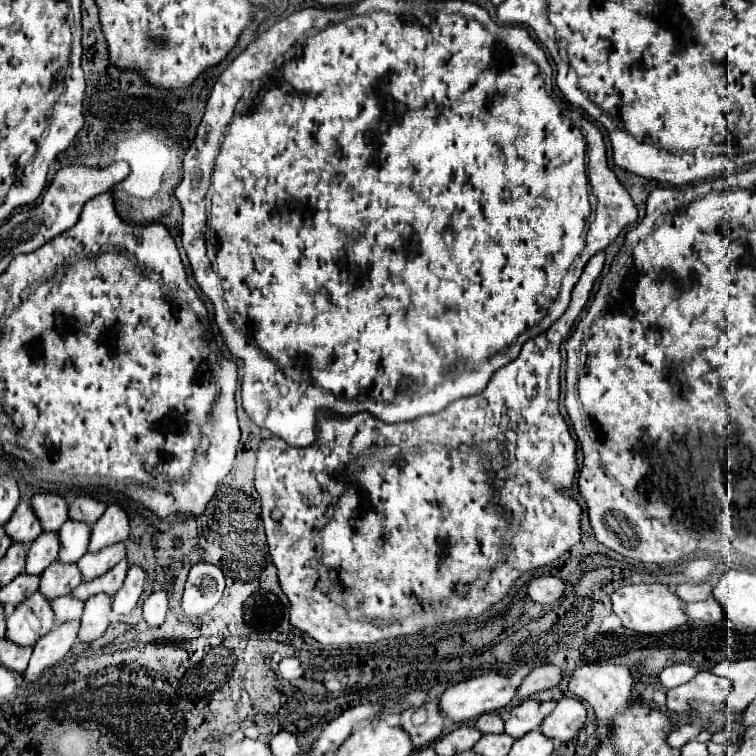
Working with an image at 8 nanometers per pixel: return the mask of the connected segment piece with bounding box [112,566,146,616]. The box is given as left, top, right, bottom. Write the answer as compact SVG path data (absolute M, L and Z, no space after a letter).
M132 566L128 570L128 576L126 576L122 588L112 598L114 614L124 616L124 614L128 614L128 612L124 612L124 608L134 608L138 604L138 598L142 594L144 582L146 582L146 572L140 566Z

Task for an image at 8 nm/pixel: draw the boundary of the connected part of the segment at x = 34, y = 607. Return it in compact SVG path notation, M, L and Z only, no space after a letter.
M40 592L32 594L6 622L6 640L18 646L34 646L38 638L50 632L54 626L54 612L50 602Z

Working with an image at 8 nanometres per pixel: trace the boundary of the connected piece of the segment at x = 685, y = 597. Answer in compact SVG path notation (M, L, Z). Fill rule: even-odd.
M702 582L702 584L680 584L680 586L676 586L676 594L678 594L678 598L684 604L698 602L698 600L706 600L712 594L712 586L708 582Z

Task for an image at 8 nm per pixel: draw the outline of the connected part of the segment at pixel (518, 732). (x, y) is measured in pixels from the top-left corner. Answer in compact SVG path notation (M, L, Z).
M524 700L520 706L510 710L510 718L504 722L506 724L506 734L512 738L522 738L524 734L532 732L534 728L540 728L544 716L540 714L540 704L536 700Z

